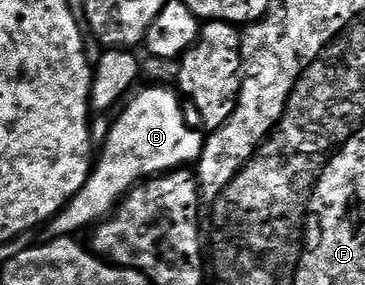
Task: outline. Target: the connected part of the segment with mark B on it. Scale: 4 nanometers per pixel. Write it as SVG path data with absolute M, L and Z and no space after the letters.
M147 86L143 91L141 90L122 107L123 115L112 124L111 131L107 134L107 143L103 146L103 155L100 158L98 155L91 175L88 176L81 192L77 192L77 196L70 198L67 205L50 222L46 223L45 231L47 230L46 237L48 239L75 236L78 235L78 230L83 230L86 226L94 227L103 219L110 218L115 207L122 202L123 197L140 182L198 163L199 157L203 154L205 134L202 129L194 130L187 123L187 118L183 115L184 103L181 101L180 95L172 87L171 91L167 86Z

